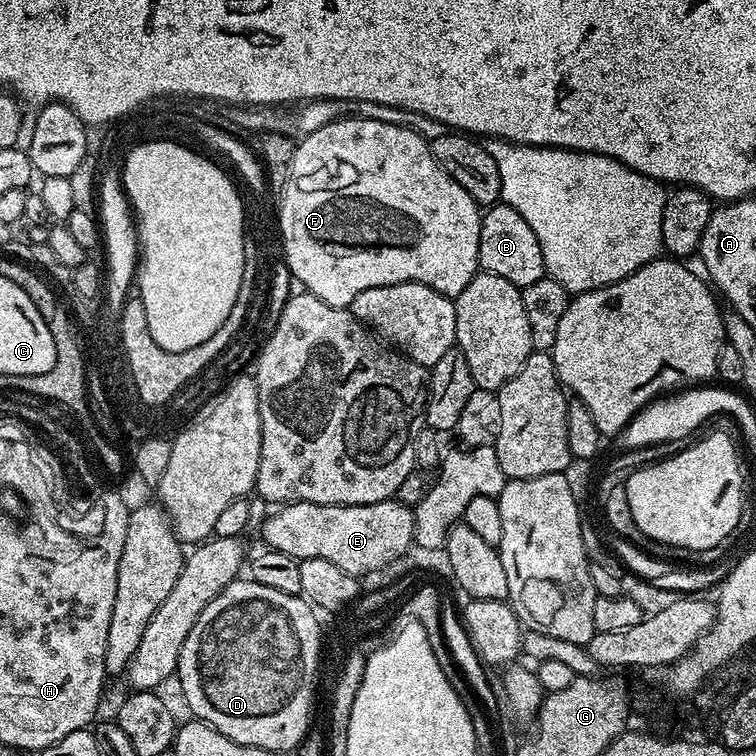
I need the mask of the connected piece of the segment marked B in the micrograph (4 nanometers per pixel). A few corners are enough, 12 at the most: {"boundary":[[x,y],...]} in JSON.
{"boundary":[[497,202],[480,221],[480,268],[523,290],[546,276],[526,218]]}

